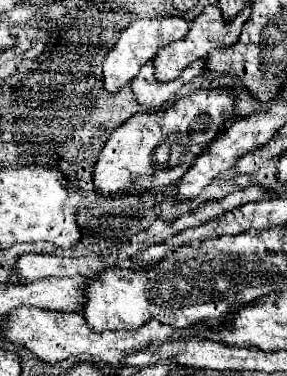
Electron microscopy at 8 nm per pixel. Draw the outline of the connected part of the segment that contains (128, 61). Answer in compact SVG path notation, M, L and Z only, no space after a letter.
M161 17L161 19L135 19L133 23L129 23L129 27L125 27L119 35L117 41L113 41L113 49L109 49L109 53L105 55L105 65L101 65L101 81L105 85L107 93L119 93L123 87L131 87L133 77L137 77L141 65L145 65L147 61L151 61L157 53L159 47L165 47L167 43L179 41L187 35L189 25L183 17Z

